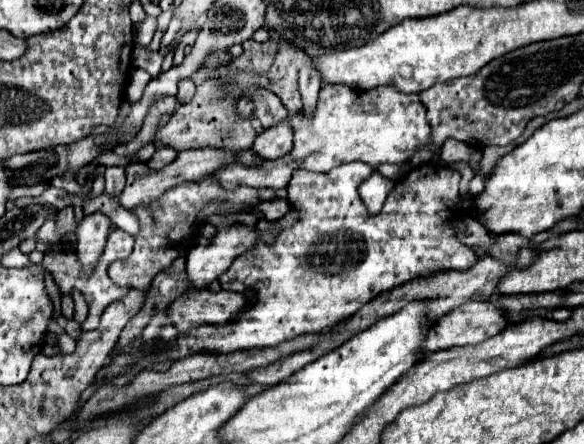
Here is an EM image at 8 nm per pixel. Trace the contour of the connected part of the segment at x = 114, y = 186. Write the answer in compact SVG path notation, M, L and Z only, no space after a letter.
M106 168L104 172L104 180L106 180L106 192L116 198L122 192L122 168Z

